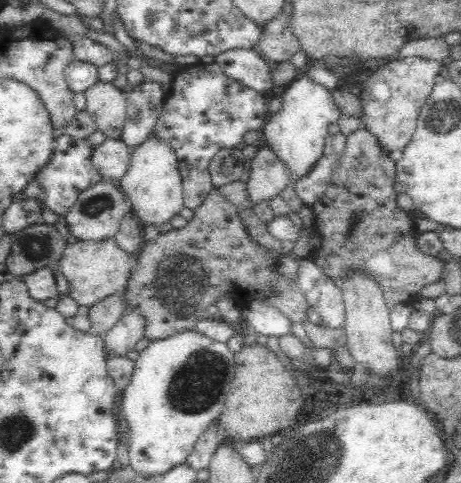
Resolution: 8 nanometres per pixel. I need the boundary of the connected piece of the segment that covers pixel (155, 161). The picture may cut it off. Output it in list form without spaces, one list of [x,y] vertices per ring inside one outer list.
[[[153,130],[147,139],[131,149],[131,164],[117,182],[122,193],[131,202],[132,213],[144,226],[161,226],[179,215],[183,206],[183,187],[178,158],[169,142]]]

